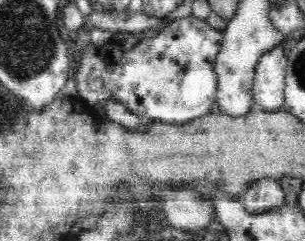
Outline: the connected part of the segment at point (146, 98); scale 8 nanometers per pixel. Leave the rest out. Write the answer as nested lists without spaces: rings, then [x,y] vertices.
[[[193,16],[174,20],[172,23],[168,23],[165,29],[159,32],[158,35],[149,37],[148,39],[140,39],[128,45],[119,45],[114,37],[102,47],[96,47],[90,42],[85,49],[85,54],[81,58],[80,67],[76,69],[77,95],[85,99],[85,102],[88,103],[90,107],[93,107],[97,103],[102,104],[104,101],[108,101],[108,99],[113,99],[114,101],[122,102],[130,112],[134,112],[134,114],[139,115],[142,119],[159,119],[159,121],[174,124],[188,123],[192,121],[192,119],[208,114],[210,109],[212,109],[212,105],[217,101],[218,83],[215,73],[215,62],[222,43],[223,31],[212,29],[206,21]]]

